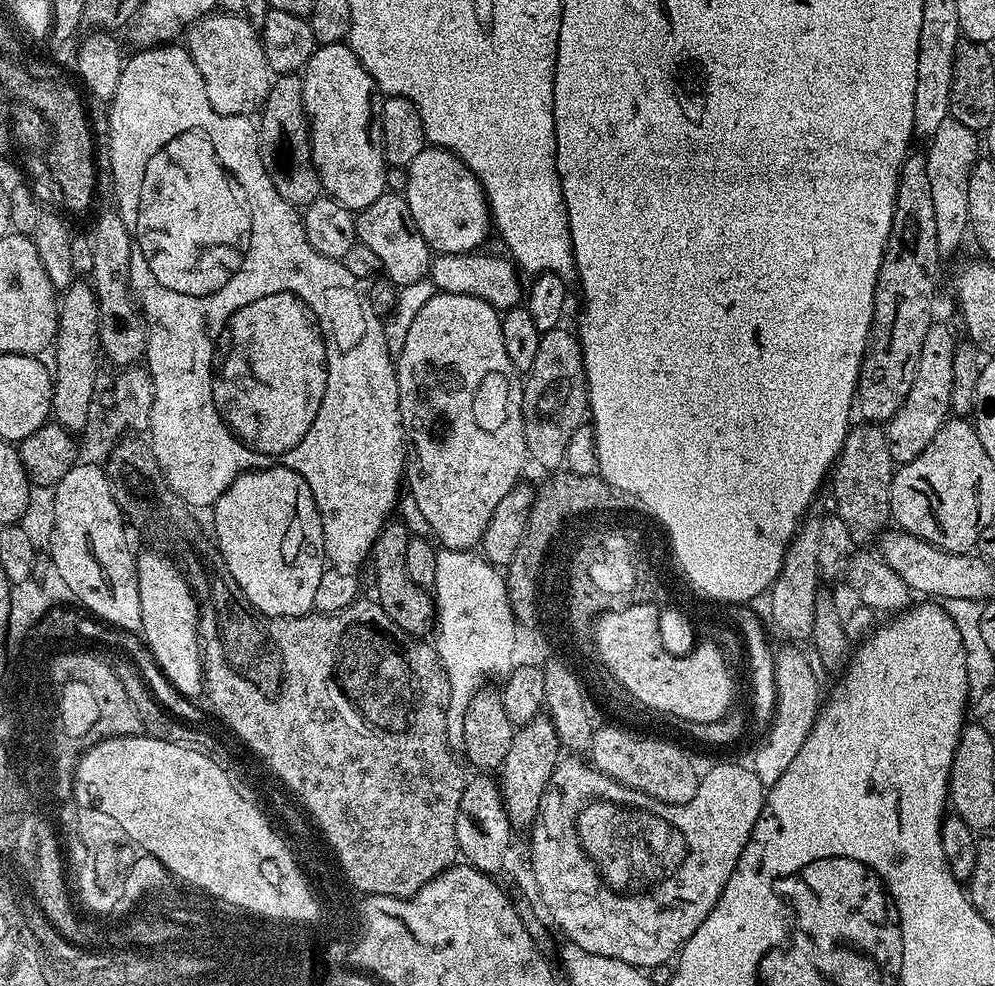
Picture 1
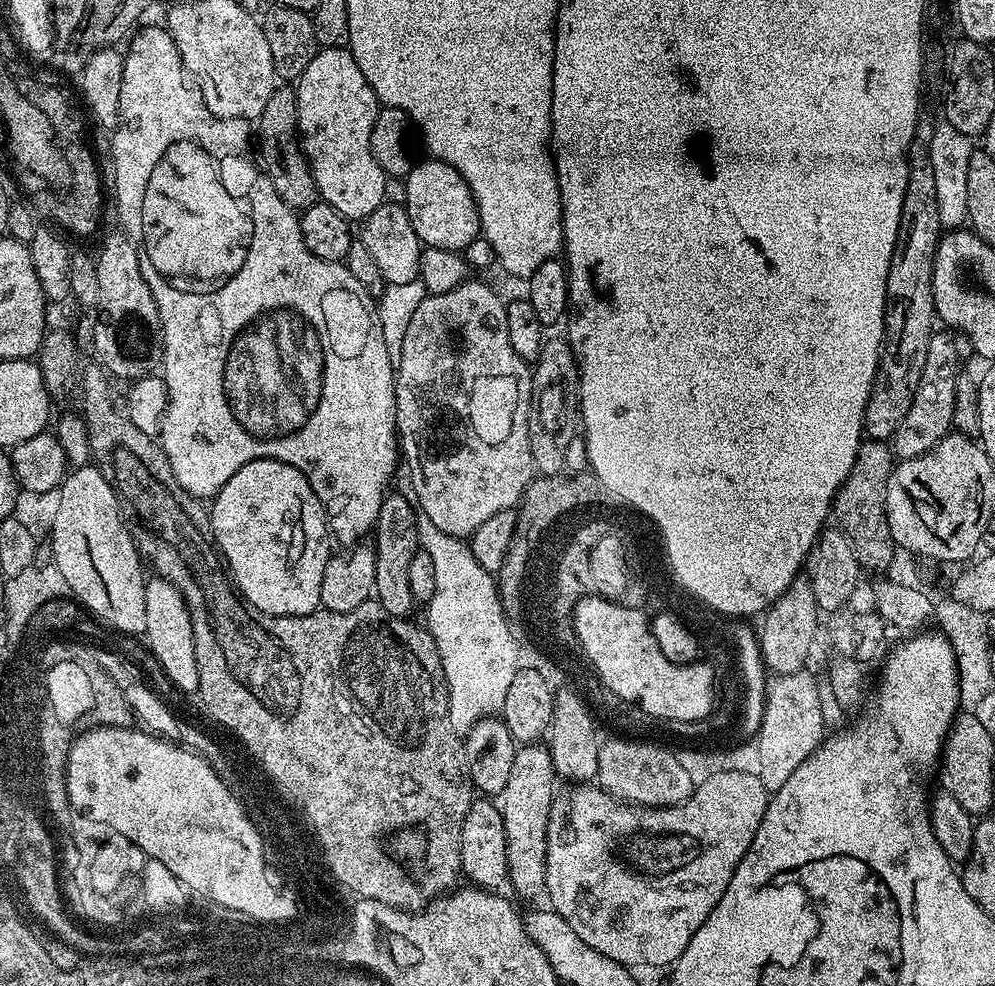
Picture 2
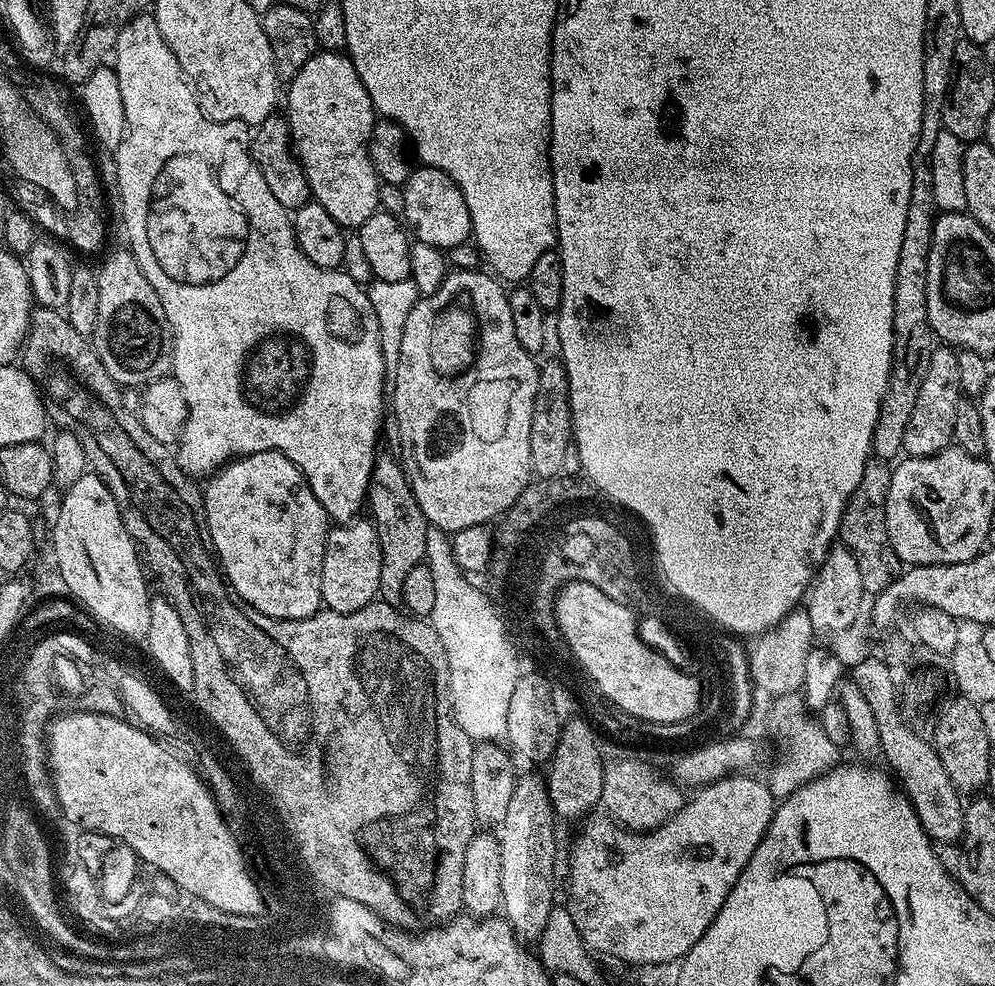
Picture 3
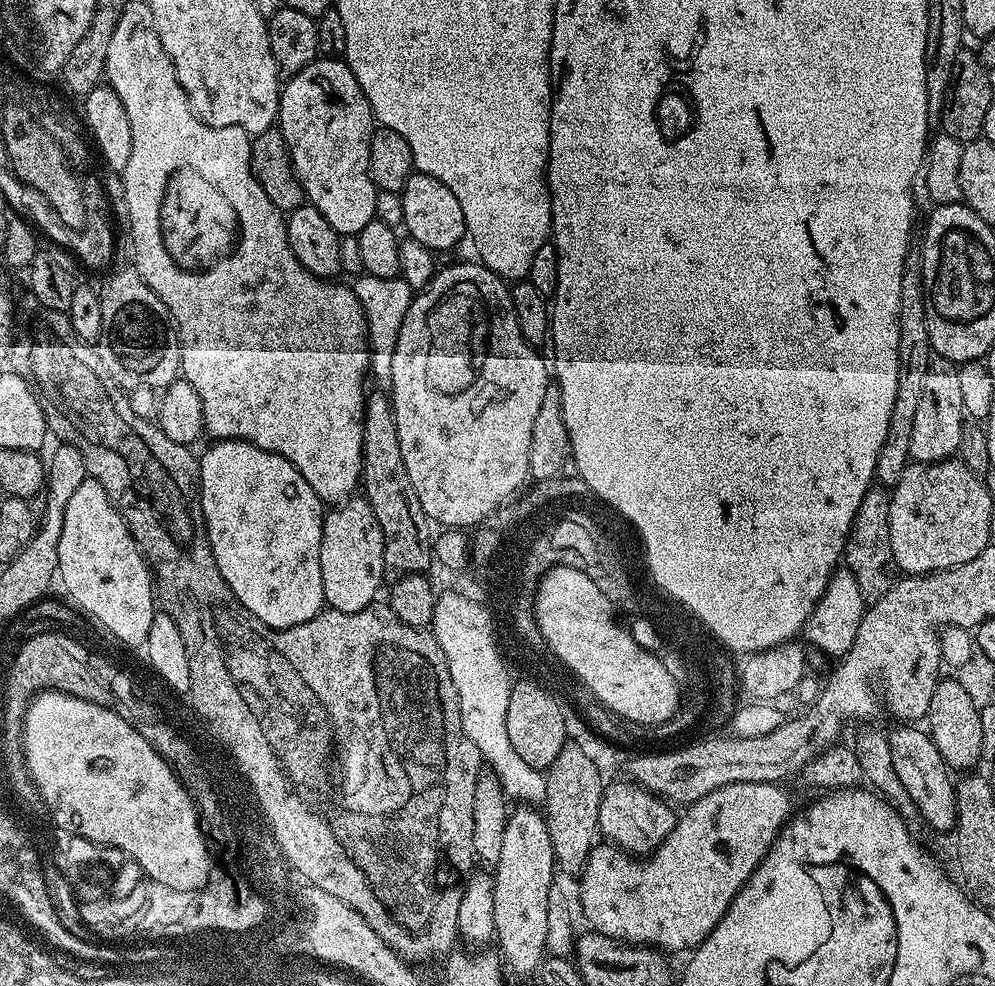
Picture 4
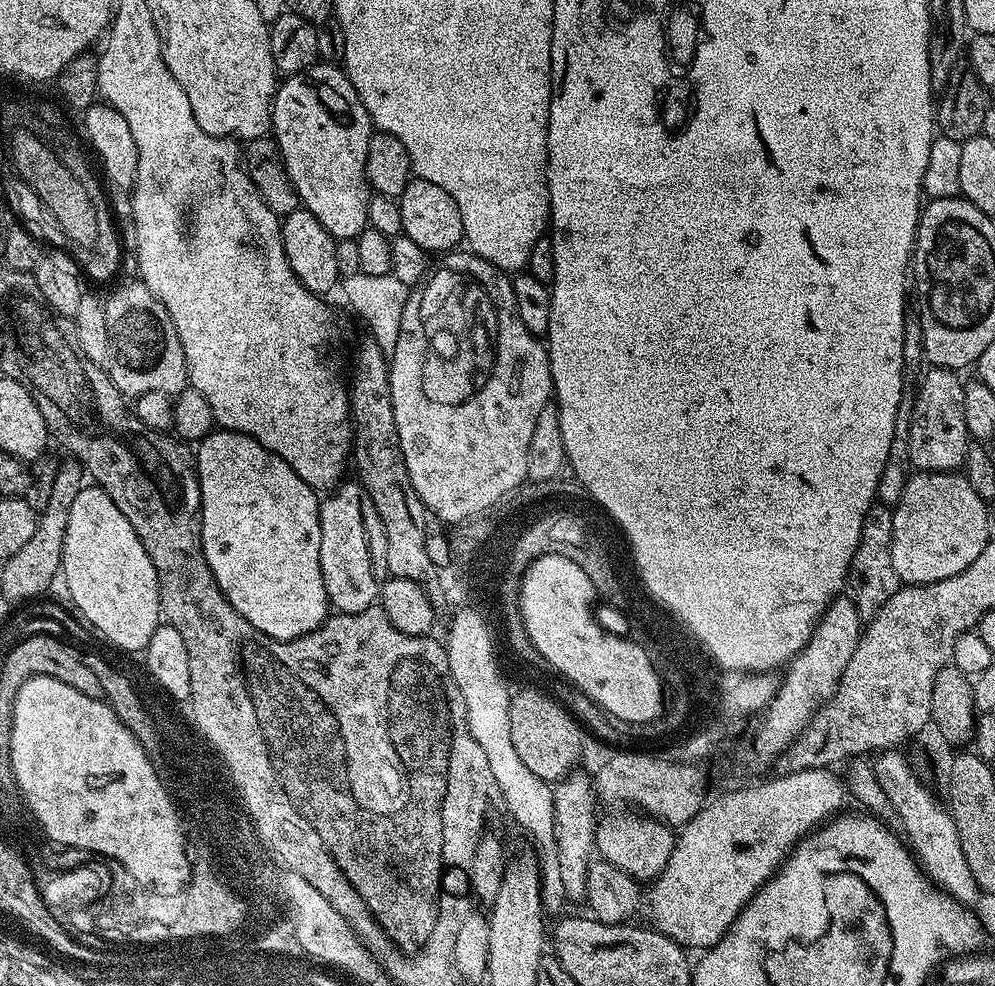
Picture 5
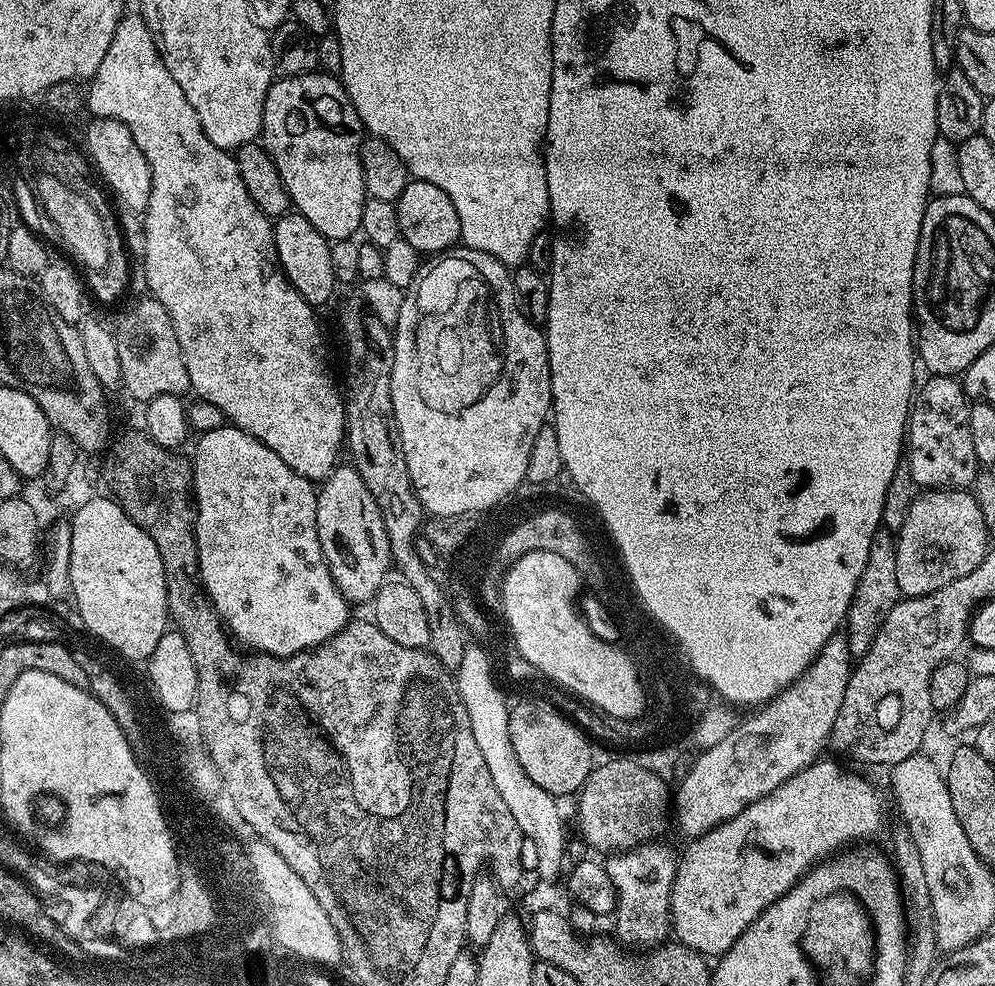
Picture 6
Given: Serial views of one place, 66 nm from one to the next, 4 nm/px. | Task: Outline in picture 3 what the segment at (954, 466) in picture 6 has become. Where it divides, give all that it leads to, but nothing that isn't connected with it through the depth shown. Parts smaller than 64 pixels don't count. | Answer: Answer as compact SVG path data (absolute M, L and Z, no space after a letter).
M933 347L930 366L926 366L926 378L922 378L918 398L914 402L914 414L910 414L910 422L906 426L904 452L909 457L933 456L953 443L954 410L958 410L961 398L957 349Z

